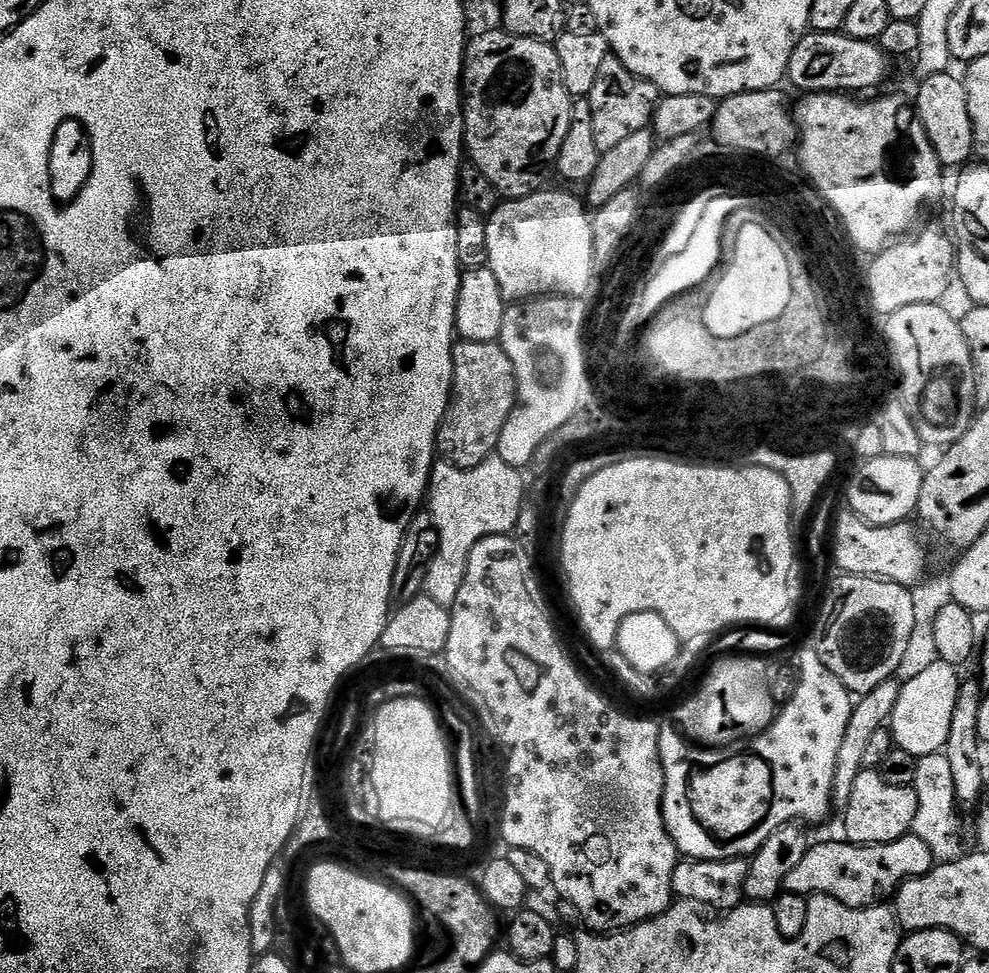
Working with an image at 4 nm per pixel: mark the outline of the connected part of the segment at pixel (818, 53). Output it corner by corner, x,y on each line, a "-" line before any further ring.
809,31
794,46
794,54
790,54
790,66
786,77
787,83
792,83
800,94
815,94
818,92
834,92
837,94
868,94
871,88
876,88
888,76
890,58
880,49
879,43
870,40
859,40
845,36
839,32

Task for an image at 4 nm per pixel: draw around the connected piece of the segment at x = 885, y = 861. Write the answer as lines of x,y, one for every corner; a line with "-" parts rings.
915,834
889,844
849,844
837,840
813,843
806,858
802,858
790,878
786,878
783,891
801,898
829,896
847,908
870,908
884,902
888,895
889,899
907,880
925,876
934,866
930,846

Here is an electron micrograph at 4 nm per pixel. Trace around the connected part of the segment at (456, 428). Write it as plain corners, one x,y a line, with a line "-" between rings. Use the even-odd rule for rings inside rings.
460,340
453,347
452,357
452,399
436,435
436,451
456,468
473,468
499,449
502,430
516,408
516,375
499,342

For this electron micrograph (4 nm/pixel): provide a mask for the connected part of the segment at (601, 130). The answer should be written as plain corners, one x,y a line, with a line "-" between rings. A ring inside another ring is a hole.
608,55
598,70
598,82
594,82
594,90
586,97
590,102
590,114
594,118
594,143
602,153
618,146
630,134
638,134
638,130
648,128
652,122
652,112
661,98
653,84
638,78
614,55

